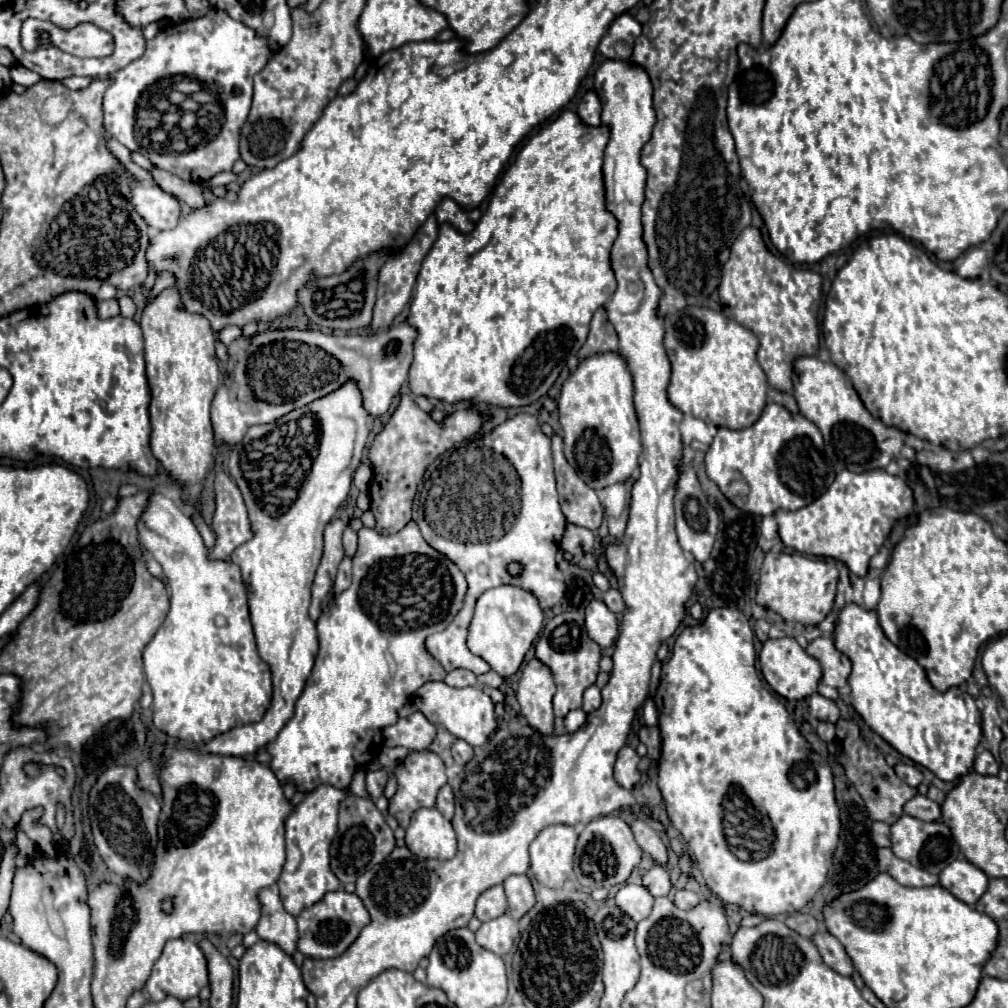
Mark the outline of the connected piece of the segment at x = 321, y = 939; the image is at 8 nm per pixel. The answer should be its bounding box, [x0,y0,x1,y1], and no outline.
[298,890,370,958]

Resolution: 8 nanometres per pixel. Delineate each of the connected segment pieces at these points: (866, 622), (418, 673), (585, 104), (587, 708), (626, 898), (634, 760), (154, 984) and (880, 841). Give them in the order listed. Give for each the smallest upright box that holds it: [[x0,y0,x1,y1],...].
[[834,604,982,782],[266,522,464,792],[578,92,600,126],[582,686,602,714],[616,884,654,922],[614,746,642,790],[146,938,208,1002],[872,822,890,848]]

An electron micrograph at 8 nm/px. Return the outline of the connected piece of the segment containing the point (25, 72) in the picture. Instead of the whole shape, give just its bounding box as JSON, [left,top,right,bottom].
[10,66,42,86]

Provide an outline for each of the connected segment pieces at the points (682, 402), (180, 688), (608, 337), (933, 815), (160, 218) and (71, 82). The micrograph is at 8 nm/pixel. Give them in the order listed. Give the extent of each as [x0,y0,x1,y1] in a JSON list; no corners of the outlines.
[[664,306,768,430],[138,490,272,748],[578,308,618,360],[904,794,940,822],[132,186,180,230],[62,76,92,90]]

